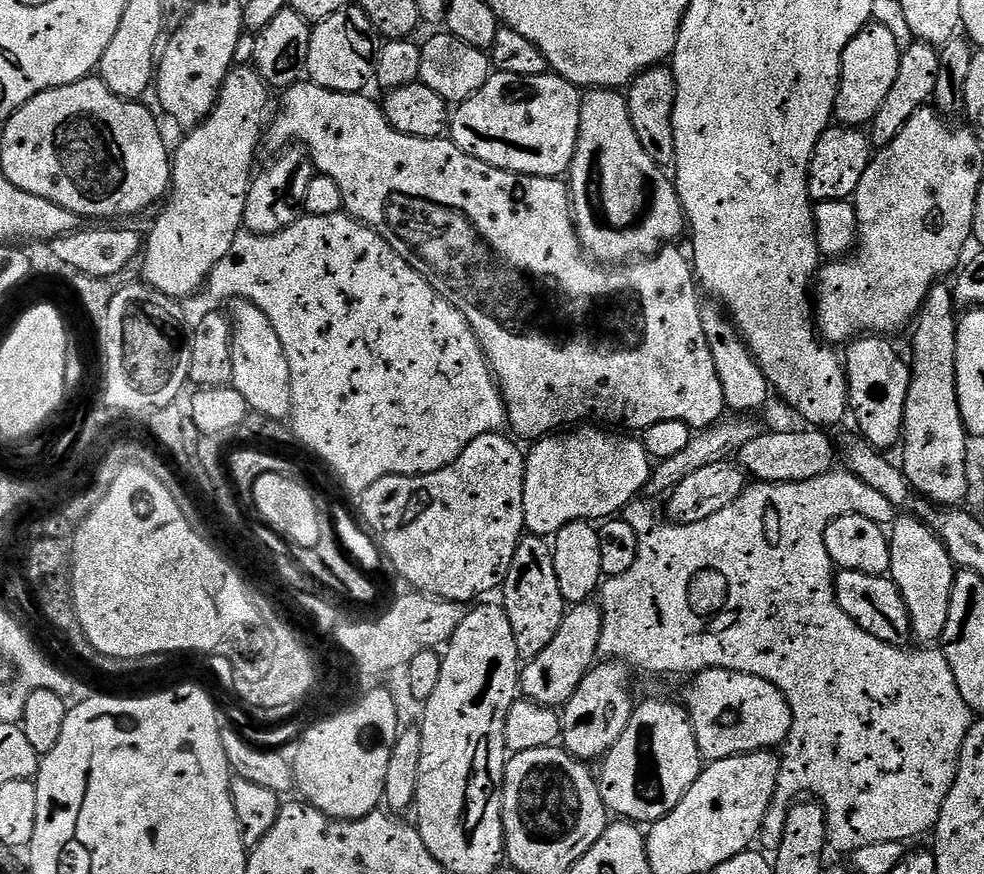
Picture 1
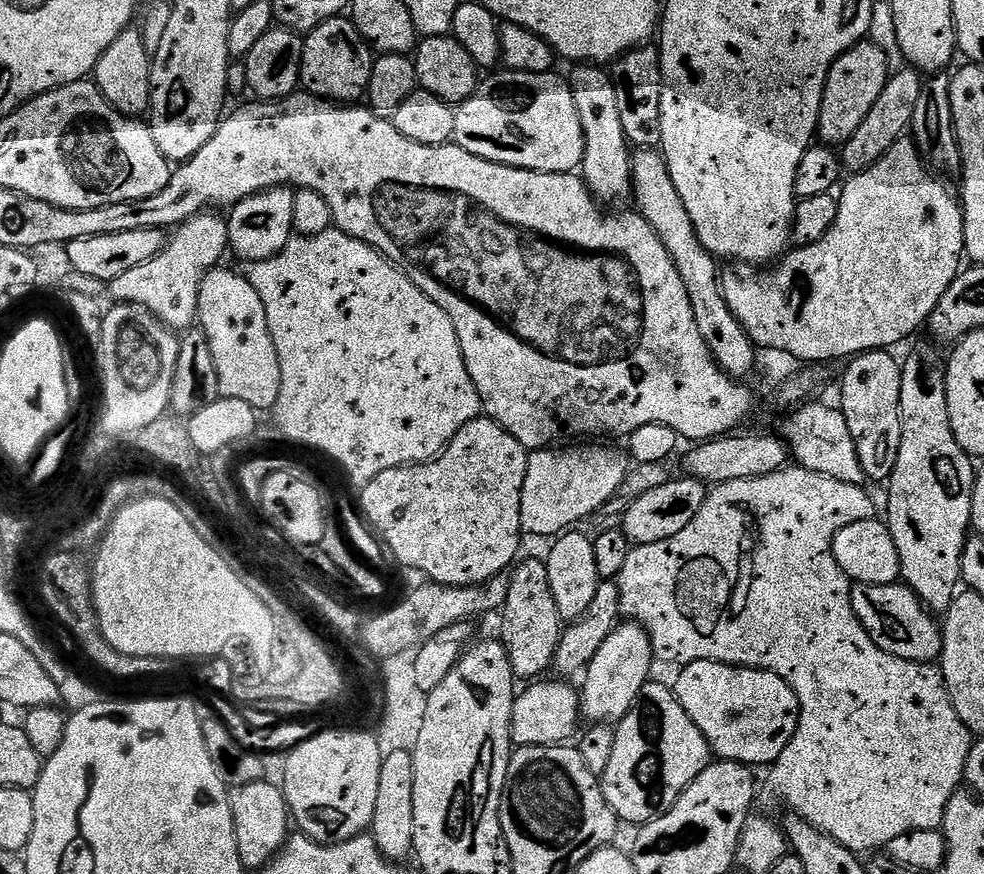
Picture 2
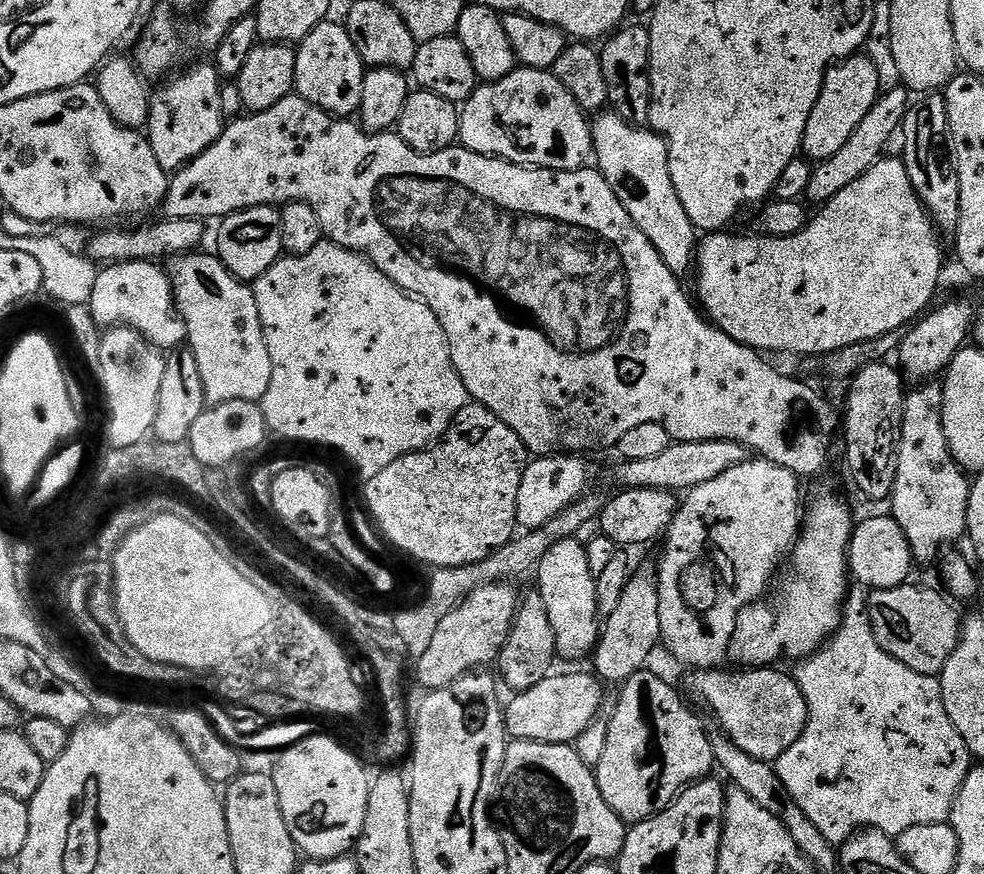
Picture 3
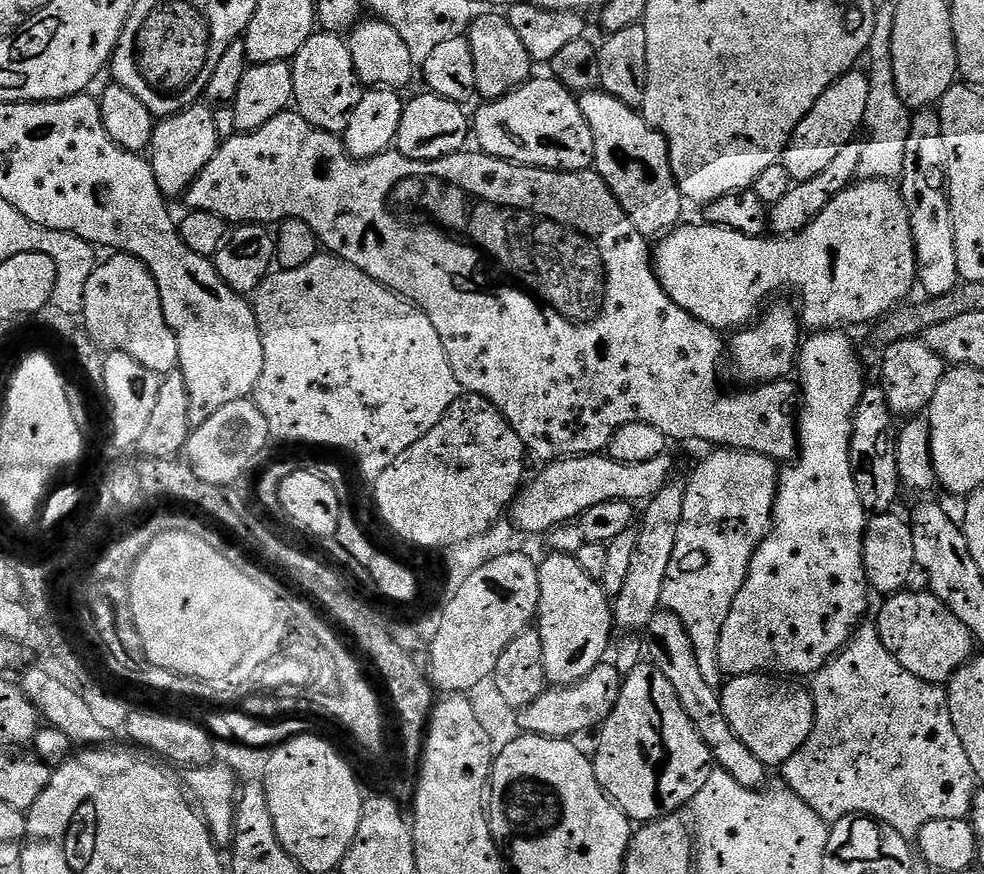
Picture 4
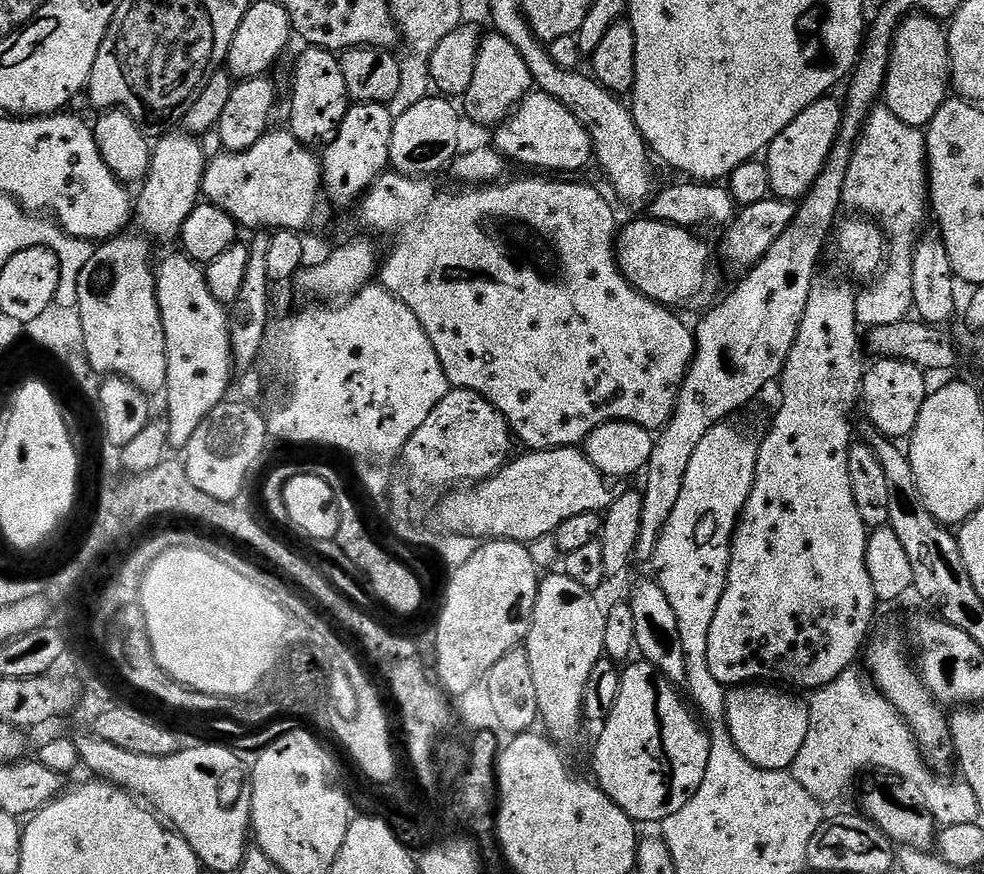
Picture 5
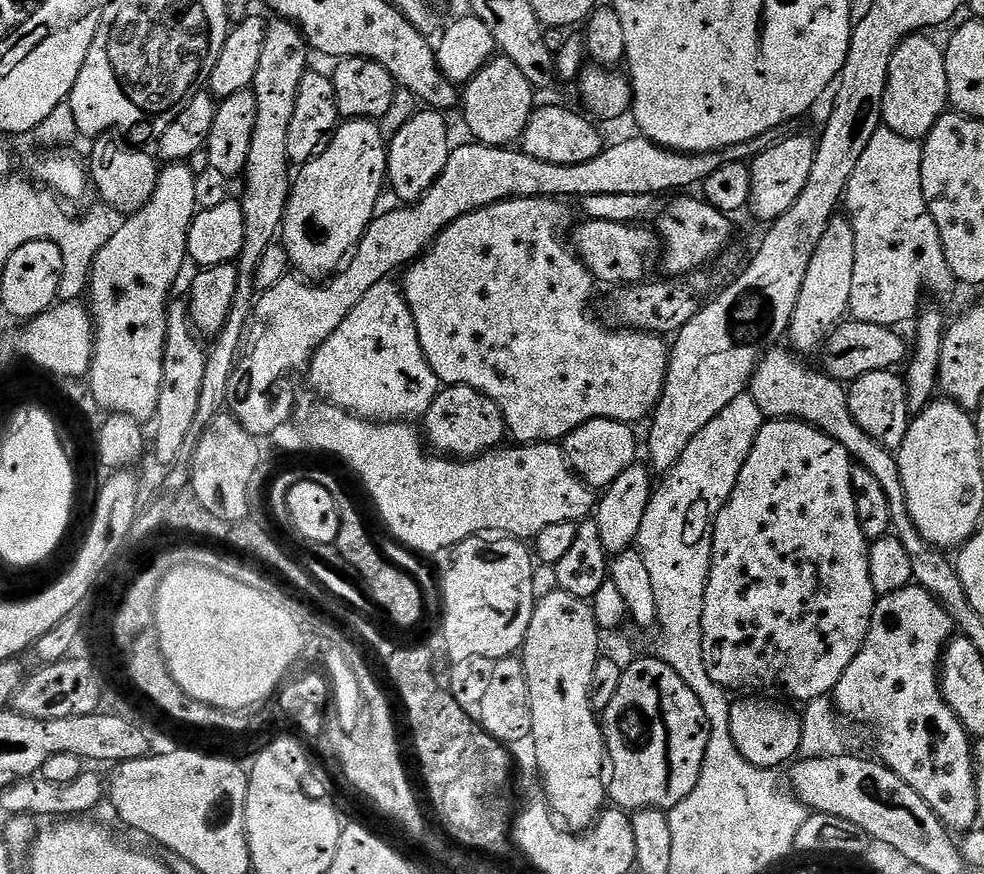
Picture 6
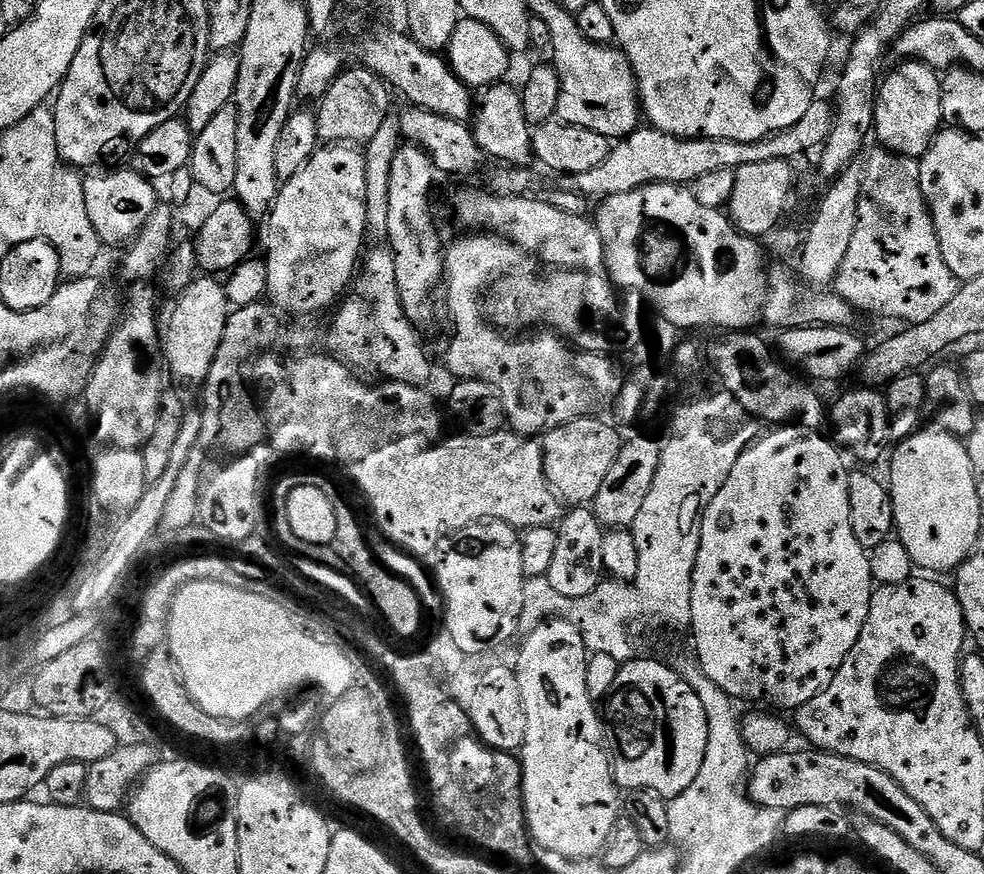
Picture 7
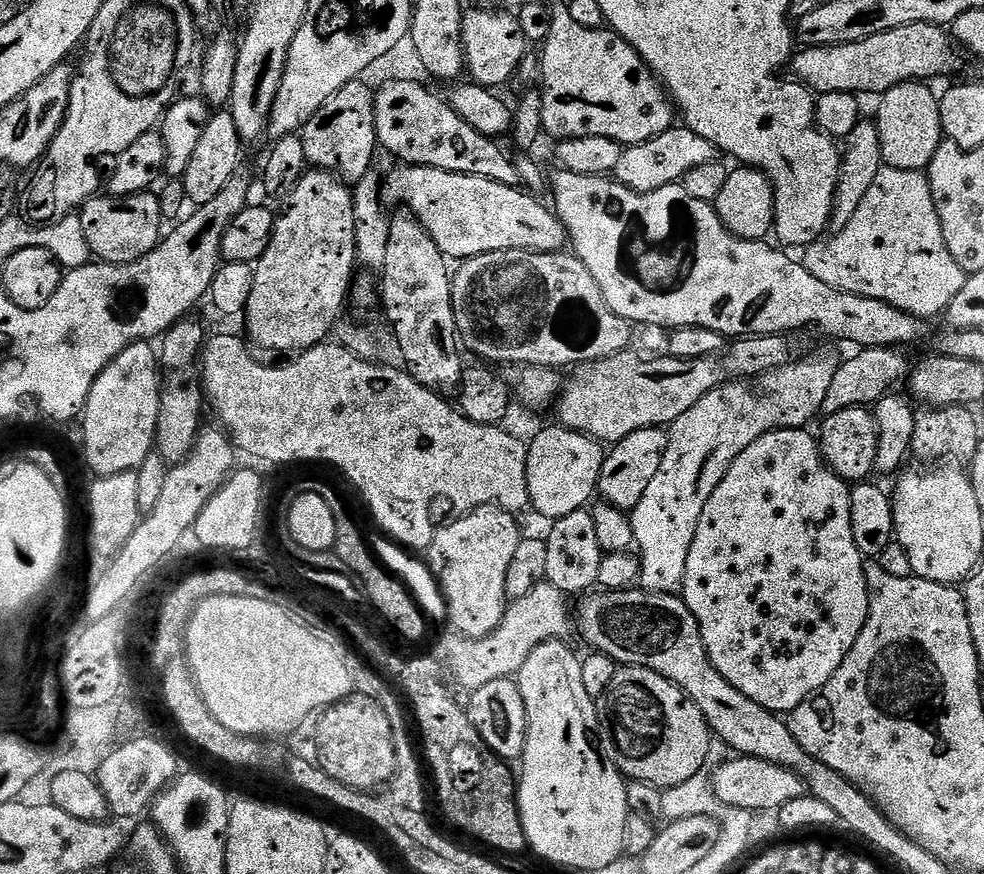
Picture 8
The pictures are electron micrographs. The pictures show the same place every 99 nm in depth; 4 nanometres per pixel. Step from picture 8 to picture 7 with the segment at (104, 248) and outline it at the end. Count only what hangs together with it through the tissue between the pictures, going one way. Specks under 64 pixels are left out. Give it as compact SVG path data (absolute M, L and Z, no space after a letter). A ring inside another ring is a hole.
M120 168L117 172L96 170L84 176L86 211L89 212L90 222L93 223L101 245L104 246L131 244L140 235L146 222L150 222L154 210L158 207L157 185L141 172L128 168Z

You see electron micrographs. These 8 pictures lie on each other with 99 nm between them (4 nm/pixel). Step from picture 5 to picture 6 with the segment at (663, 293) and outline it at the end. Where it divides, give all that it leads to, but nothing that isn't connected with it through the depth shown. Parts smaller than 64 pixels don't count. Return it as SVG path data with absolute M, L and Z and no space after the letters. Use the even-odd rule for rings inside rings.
M585 219L583 223L580 229L579 227L575 229L577 232L574 251L601 285L636 286L647 277L644 275L648 272L648 259L652 256L653 233L651 231L648 233L644 226L636 224L589 219Z

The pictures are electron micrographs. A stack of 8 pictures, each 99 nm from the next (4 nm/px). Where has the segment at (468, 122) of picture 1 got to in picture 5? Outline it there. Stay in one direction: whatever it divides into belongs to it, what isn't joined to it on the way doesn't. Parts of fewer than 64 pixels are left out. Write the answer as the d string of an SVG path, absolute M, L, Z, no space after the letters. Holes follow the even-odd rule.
M533 90L524 97L516 106L511 117L495 129L496 141L494 147L501 156L509 161L517 160L525 164L528 170L544 170L549 168L552 174L568 174L564 172L576 172L584 168L594 160L592 140L588 137L588 131L550 94L539 90Z

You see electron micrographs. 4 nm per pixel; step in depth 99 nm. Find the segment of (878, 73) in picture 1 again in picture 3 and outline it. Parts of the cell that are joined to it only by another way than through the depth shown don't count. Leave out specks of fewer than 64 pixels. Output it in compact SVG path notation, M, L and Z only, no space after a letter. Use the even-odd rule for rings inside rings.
M857 54L841 60L828 69L824 75L824 85L818 94L818 102L814 102L814 110L810 110L810 122L806 122L806 134L802 152L809 161L823 162L834 158L846 142L850 142L850 134L862 126L862 118L870 114L882 95L878 70L874 70L874 62L866 54Z

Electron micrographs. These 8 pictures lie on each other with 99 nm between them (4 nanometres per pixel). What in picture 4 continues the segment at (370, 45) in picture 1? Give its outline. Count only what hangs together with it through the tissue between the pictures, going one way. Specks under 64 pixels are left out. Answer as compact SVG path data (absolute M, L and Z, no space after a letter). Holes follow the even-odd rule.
M317 31L290 63L294 78L292 98L295 111L319 132L343 134L350 122L350 114L354 114L354 106L358 106L362 95L362 85L356 76L347 39L340 34Z

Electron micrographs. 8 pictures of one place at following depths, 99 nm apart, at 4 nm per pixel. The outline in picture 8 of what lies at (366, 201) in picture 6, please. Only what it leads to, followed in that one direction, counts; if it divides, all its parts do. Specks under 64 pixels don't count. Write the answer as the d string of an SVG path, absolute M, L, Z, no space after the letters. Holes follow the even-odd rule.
M308 170L305 171L304 179L298 182L296 189L288 196L283 208L284 213L276 216L266 250L254 264L254 287L250 289L250 302L244 311L246 336L253 345L256 343L268 352L299 354L325 343L331 337L328 335L339 322L344 303L347 305L350 300L354 283L352 271L358 268L352 188L333 173Z

